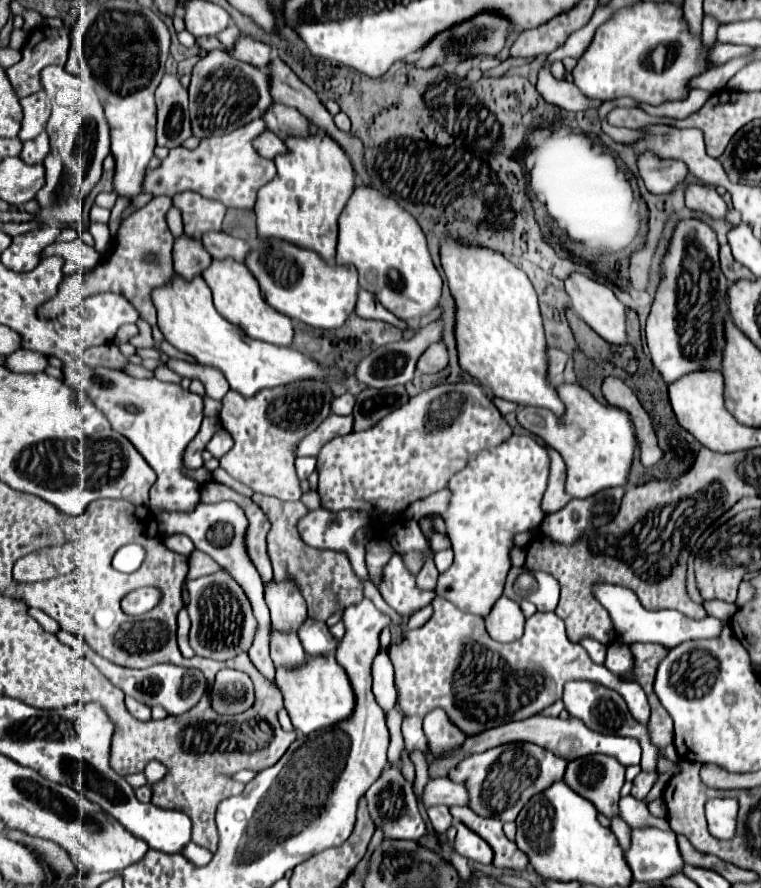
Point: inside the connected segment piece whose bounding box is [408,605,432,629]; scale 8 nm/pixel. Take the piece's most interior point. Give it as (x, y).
(419, 618)

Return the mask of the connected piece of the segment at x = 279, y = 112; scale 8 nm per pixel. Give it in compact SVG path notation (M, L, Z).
M274 103L264 113L262 119L266 123L266 129L280 135L280 139L288 137L288 135L308 135L308 129L310 129L308 119L304 119L304 115L300 115L300 111L296 111L292 107L284 107L280 103Z

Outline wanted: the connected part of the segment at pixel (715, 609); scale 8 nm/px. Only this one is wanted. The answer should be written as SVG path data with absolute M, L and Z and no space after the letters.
M704 601L702 607L706 609L708 615L716 615L716 619L724 619L724 621L728 621L738 609L734 603L724 603L724 601Z

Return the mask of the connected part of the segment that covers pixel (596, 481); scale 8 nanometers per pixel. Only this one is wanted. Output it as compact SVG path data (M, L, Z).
M562 383L556 387L556 393L564 401L564 415L556 417L548 409L520 407L516 413L518 423L540 437L548 447L556 449L566 463L566 485L568 495L584 499L608 487L626 485L632 455L636 451L634 425L626 411L610 405L598 403L584 387L578 383Z

